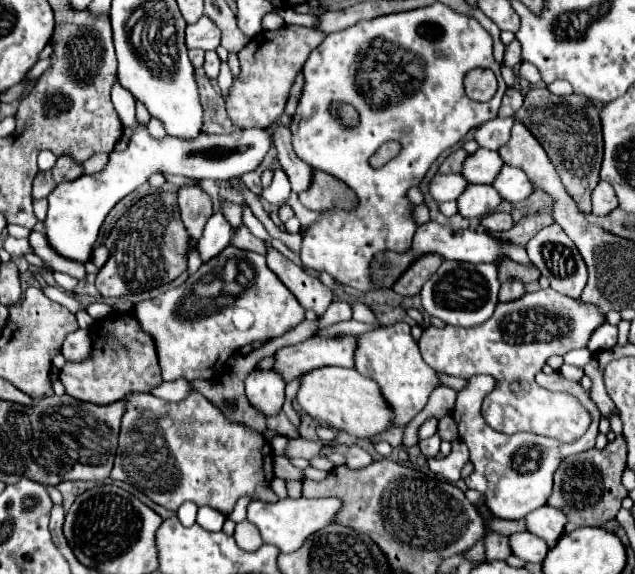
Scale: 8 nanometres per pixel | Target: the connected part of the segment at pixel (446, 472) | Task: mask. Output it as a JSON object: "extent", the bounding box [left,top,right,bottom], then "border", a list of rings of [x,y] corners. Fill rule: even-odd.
{"extent":[430,440,468,482],"border":[[[454,440],[452,452],[442,460],[434,458],[430,464],[430,470],[448,482],[456,482],[456,480],[460,480],[462,468],[466,462],[468,462],[468,448],[460,440]]]}

